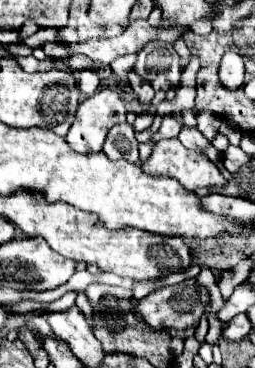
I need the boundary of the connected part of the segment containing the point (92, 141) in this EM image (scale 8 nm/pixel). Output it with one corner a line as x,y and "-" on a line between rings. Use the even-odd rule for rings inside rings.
112,86
84,99
76,111
76,121
66,135
66,143
78,153
98,153
110,127
126,119
126,109

